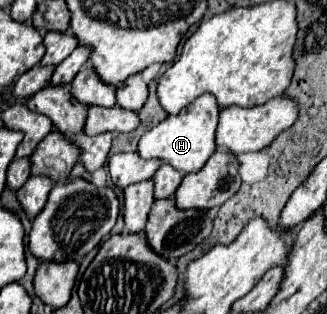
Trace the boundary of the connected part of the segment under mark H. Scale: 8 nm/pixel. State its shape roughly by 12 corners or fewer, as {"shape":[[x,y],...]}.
{"shape":[[199,96],[147,130],[137,154],[181,174],[215,152],[219,106]]}

